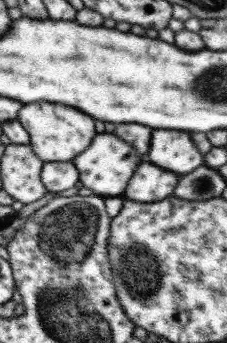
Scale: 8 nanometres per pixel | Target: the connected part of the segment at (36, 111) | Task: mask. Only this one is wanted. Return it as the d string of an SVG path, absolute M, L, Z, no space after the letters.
M29 103L17 113L17 121L29 133L29 145L33 153L43 161L69 161L79 155L93 139L93 119L75 111L73 107L63 107L59 103Z

